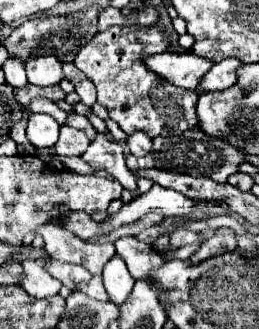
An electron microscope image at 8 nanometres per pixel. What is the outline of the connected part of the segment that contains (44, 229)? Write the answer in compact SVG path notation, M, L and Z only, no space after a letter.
M51 222L41 224L33 234L43 236L51 258L81 264L91 274L101 274L103 266L115 256L113 244L87 244L73 236L69 230L59 228Z

